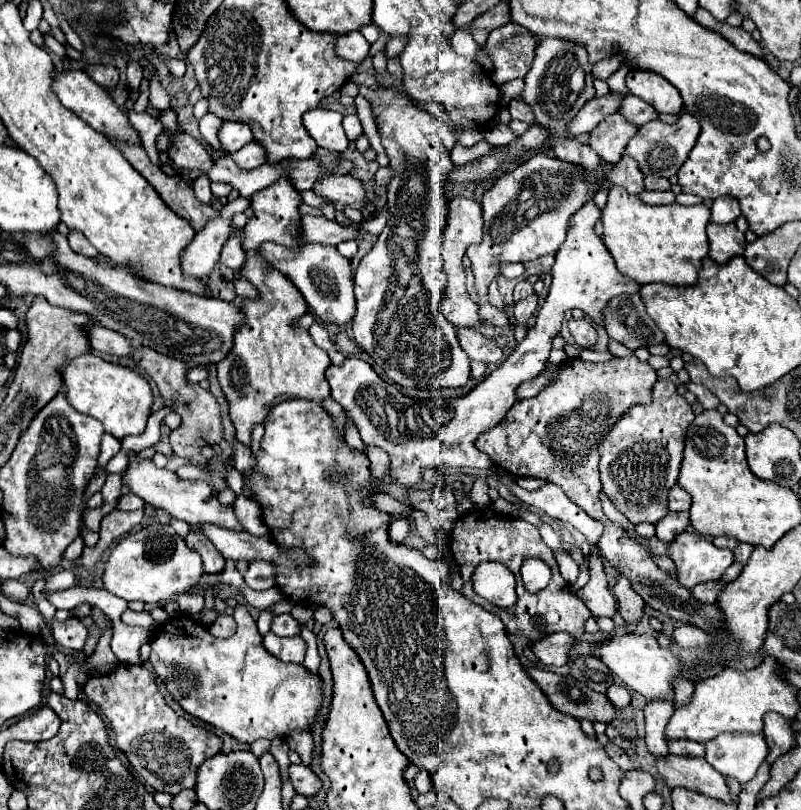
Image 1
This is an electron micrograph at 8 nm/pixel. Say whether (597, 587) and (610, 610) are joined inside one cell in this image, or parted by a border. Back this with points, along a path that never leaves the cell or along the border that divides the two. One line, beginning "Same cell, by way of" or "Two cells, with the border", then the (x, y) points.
Same cell, by way of (604, 607)

